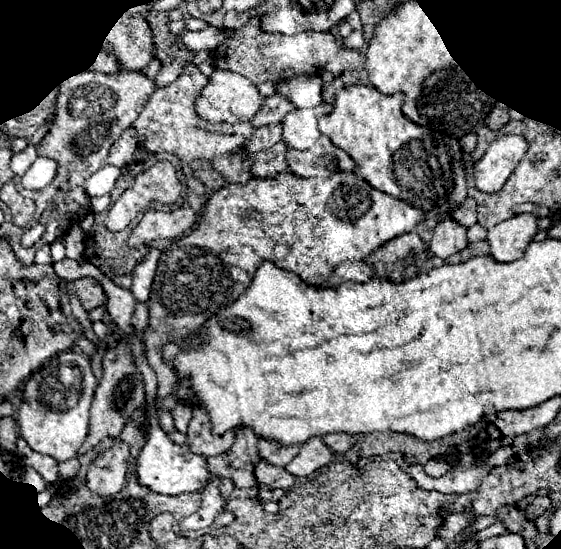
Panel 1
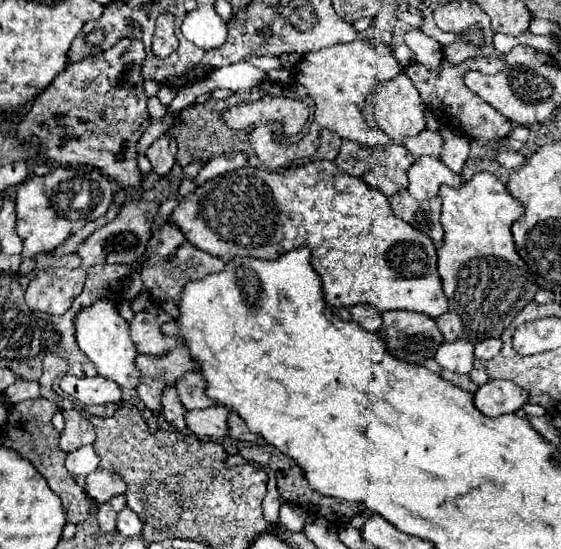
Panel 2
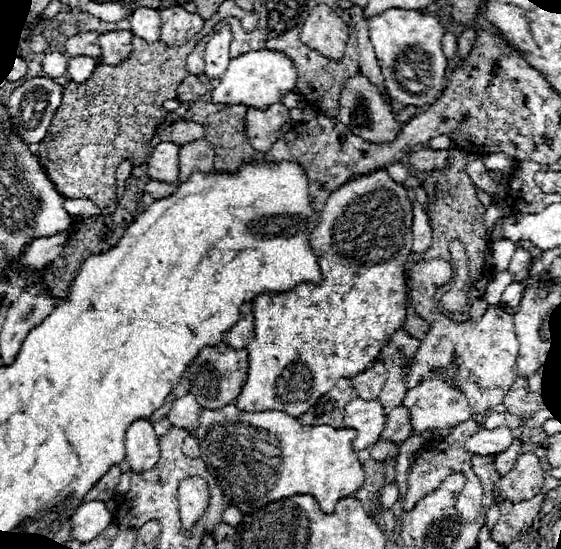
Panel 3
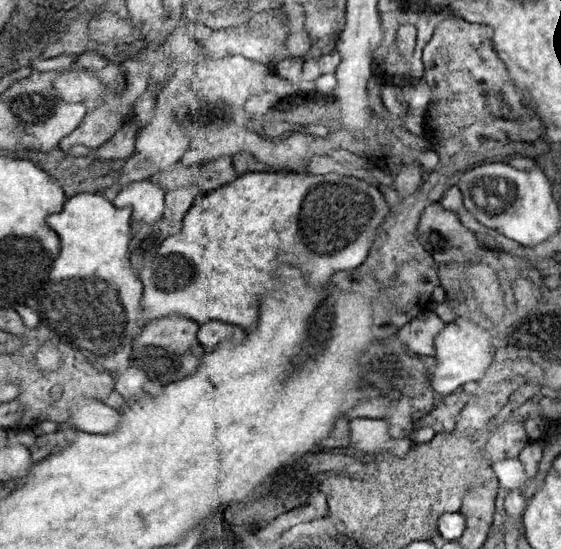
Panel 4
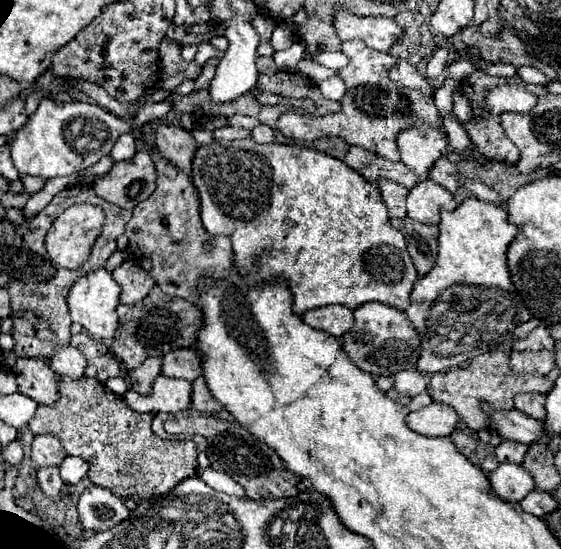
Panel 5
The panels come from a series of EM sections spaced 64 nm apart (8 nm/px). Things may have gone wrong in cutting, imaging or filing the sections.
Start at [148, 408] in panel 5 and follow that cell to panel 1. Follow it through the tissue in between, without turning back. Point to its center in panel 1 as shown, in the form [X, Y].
[315, 455]

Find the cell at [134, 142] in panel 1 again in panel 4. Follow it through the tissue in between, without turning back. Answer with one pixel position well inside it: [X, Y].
[327, 65]

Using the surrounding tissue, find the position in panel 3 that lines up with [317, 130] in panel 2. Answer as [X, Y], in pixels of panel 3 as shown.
[436, 318]

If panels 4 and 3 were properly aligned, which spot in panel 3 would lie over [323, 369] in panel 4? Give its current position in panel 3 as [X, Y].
[219, 219]

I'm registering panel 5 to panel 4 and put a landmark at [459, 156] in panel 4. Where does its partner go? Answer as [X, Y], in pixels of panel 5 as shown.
[123, 103]

